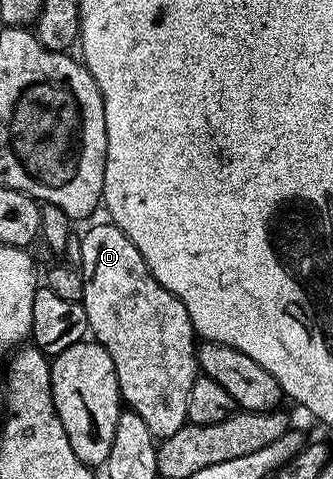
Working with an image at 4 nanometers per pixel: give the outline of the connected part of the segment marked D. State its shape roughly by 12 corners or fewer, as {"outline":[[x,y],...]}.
{"outline":[[112,221],[81,239],[92,338],[158,440],[187,423],[193,319]]}

